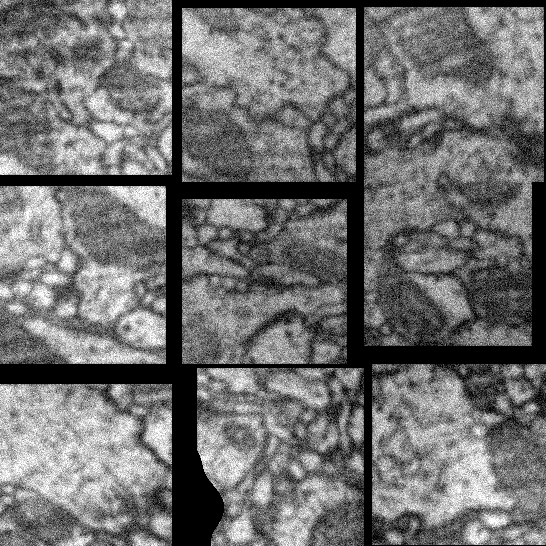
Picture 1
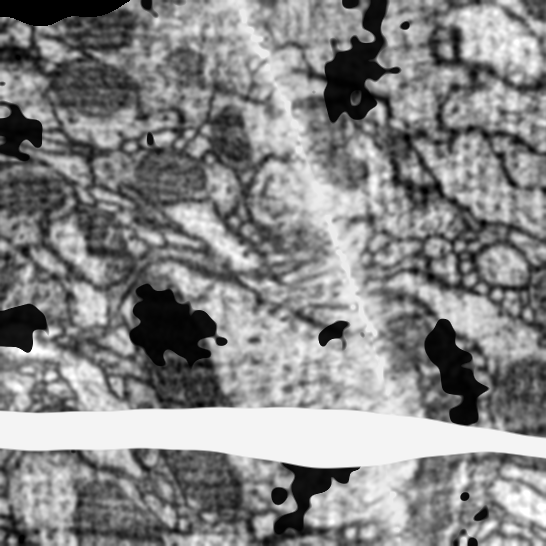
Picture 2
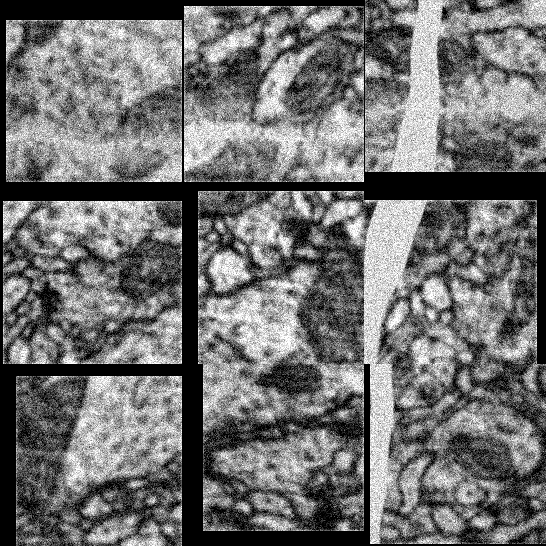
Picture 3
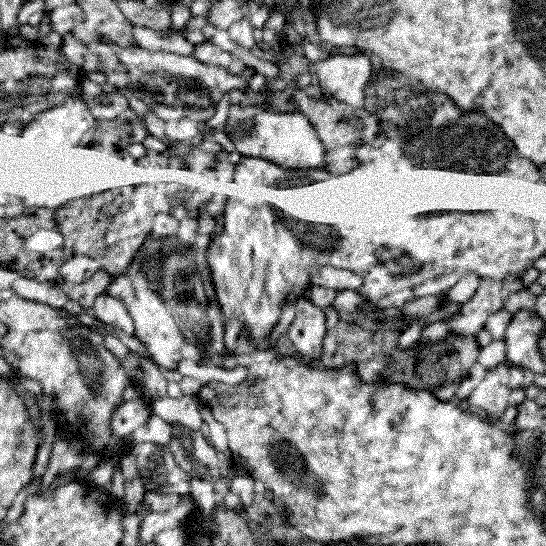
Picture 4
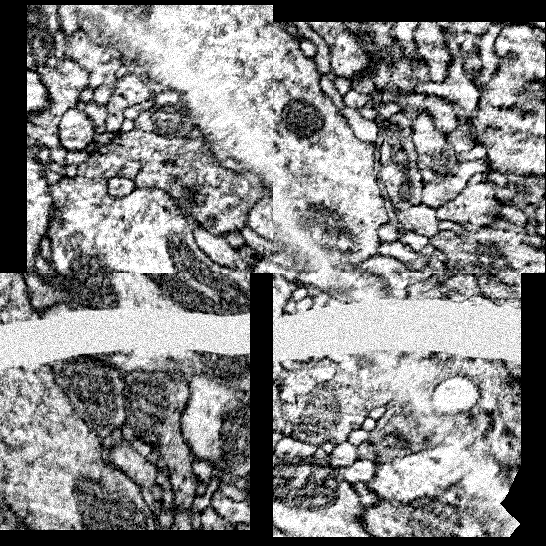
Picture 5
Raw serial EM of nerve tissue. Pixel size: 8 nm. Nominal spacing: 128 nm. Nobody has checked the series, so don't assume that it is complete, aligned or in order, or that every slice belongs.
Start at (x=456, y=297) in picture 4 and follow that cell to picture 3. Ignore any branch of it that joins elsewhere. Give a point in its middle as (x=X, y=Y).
(x=73, y=254)

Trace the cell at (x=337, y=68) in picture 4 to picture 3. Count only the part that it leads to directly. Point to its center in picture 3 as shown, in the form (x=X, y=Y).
(x=248, y=36)

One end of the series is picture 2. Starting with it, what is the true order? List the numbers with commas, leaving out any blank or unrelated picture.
2, 1, 3, 5, 4

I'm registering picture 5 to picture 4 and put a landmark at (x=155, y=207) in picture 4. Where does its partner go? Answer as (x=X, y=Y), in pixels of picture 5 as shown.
(x=353, y=383)

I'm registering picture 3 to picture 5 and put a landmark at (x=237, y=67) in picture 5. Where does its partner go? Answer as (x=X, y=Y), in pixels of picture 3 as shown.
(x=152, y=394)

